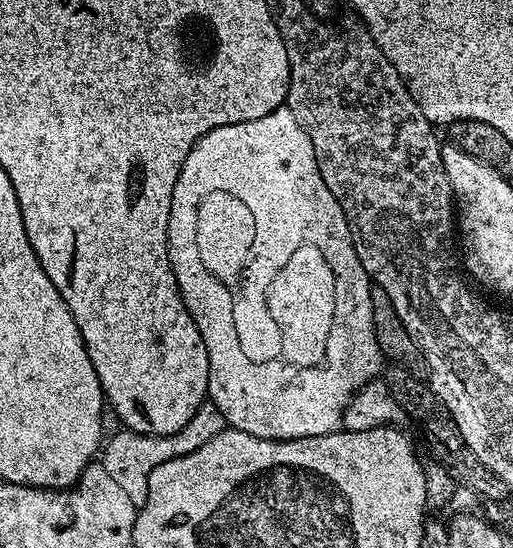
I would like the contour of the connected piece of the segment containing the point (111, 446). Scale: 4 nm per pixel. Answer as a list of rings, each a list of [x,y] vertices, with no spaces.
[[[204,402],[197,410],[197,414],[189,418],[186,426],[168,436],[150,436],[130,430],[118,430],[119,432],[113,433],[112,436],[110,433],[101,448],[101,463],[105,474],[109,474],[109,478],[113,478],[117,486],[121,486],[121,490],[125,490],[129,502],[142,506],[149,494],[149,474],[153,474],[153,470],[157,470],[161,462],[193,454],[197,446],[205,446],[209,438],[217,438],[217,434],[221,434],[226,427],[228,423],[221,410],[217,410],[215,404]]]

